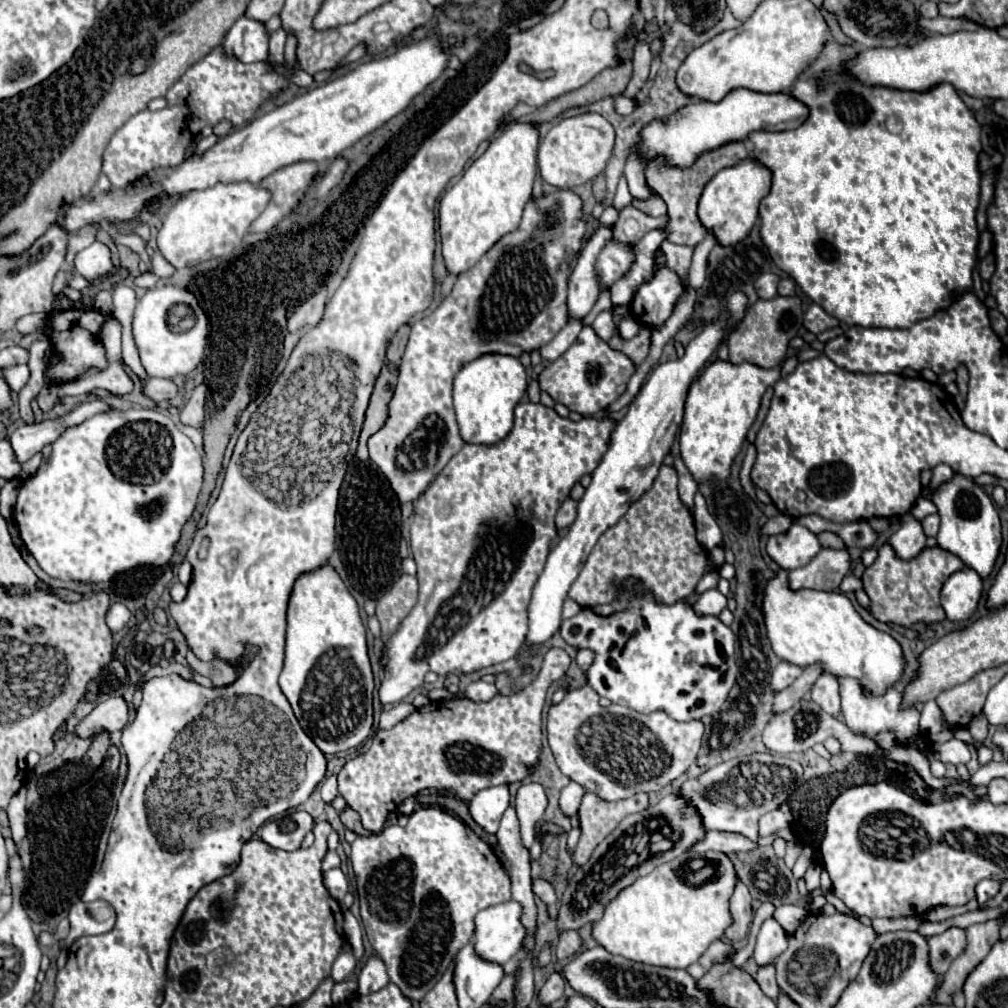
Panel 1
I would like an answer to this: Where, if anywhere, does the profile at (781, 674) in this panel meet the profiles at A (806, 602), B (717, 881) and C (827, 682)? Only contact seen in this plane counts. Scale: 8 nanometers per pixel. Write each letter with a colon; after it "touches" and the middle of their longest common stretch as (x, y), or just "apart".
A: touches (792, 663)
B: apart
C: apart

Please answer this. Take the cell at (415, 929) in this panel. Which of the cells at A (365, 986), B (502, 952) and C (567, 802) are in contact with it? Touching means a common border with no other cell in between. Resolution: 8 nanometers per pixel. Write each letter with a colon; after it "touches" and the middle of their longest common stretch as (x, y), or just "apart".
A: touches (385, 966)
B: touches (482, 910)
C: apart

